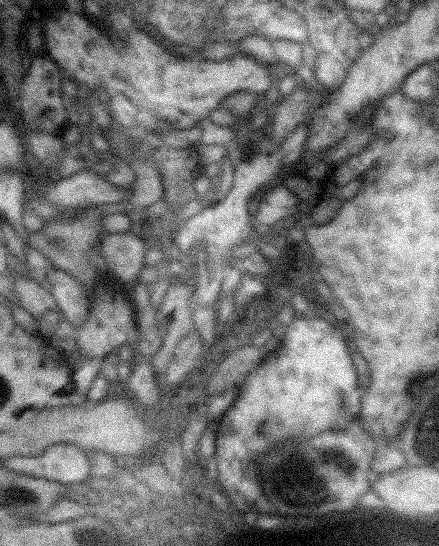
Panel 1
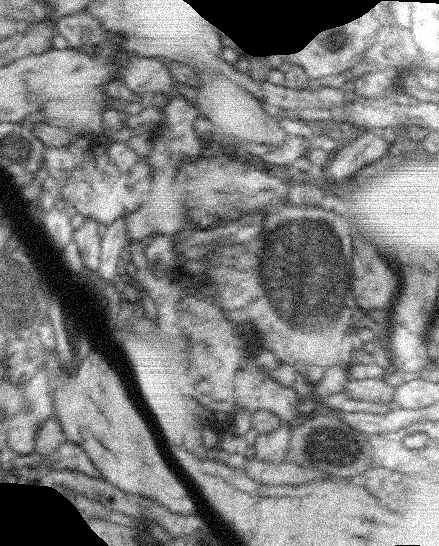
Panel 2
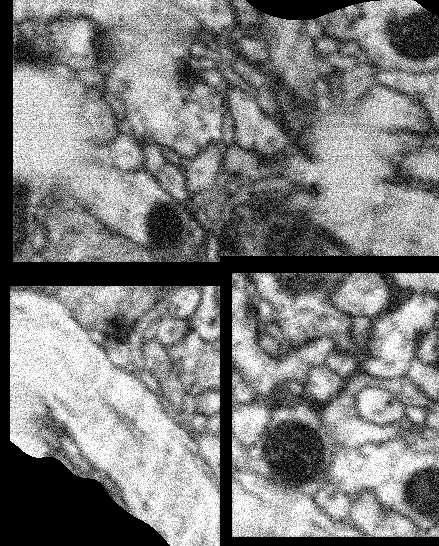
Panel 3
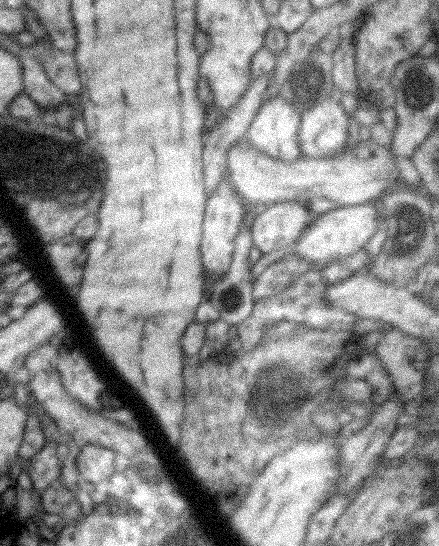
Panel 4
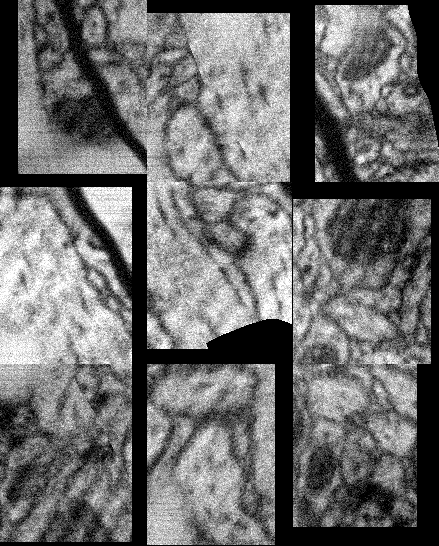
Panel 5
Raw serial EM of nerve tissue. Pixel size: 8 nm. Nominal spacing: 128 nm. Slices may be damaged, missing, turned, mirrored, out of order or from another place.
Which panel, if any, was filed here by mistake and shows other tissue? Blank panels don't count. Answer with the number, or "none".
1

